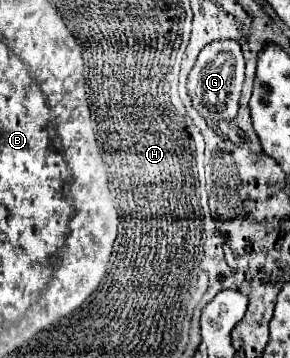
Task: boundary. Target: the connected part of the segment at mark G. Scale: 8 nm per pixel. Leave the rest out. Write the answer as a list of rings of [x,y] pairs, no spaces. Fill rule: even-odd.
[[[236,40],[210,42],[208,46],[202,48],[188,76],[188,94],[194,108],[206,114],[210,120],[232,120],[238,114],[242,80],[244,80],[244,58],[240,52],[240,44]],[[206,104],[208,104],[208,112],[206,112]]]

